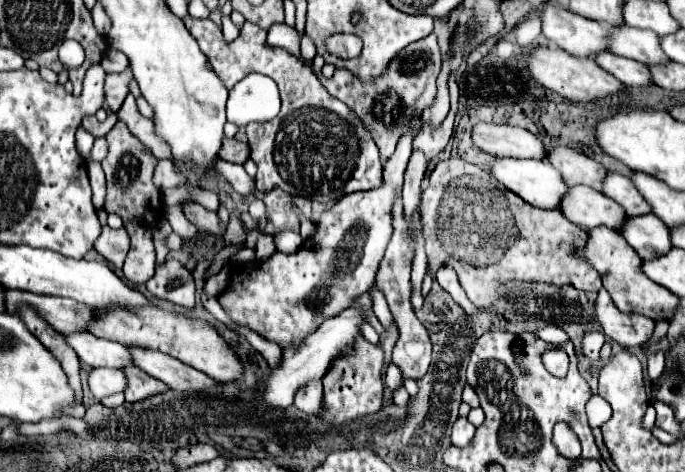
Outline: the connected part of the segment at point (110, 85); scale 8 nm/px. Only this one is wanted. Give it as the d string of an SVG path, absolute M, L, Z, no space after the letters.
M124 71L124 73L112 73L106 77L106 101L108 101L108 107L116 113L126 95L128 95L128 83L132 79L132 73L130 71Z

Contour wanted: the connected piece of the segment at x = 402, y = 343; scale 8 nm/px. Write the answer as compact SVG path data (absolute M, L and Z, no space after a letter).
M400 197L394 203L394 221L392 221L393 233L387 245L384 259L378 269L378 279L380 287L384 287L384 295L394 321L400 329L400 339L396 341L394 353L392 353L392 363L400 367L402 379L422 379L430 367L430 355L432 355L432 341L428 337L426 327L420 323L420 319L414 315L412 303L410 303L410 265L412 265L412 251L408 251L408 227L404 227L404 215L400 207Z

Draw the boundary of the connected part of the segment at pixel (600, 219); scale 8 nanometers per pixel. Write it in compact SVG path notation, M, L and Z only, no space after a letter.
M584 185L570 187L560 203L560 211L566 219L582 227L584 231L606 225L616 229L616 223L620 223L620 215L624 215L622 207L602 195L600 191Z

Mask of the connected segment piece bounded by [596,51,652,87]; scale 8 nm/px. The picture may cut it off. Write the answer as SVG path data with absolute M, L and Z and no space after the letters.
M602 51L602 53L596 55L596 63L604 71L614 75L626 87L630 87L630 85L640 87L640 85L652 83L650 75L648 75L648 69L638 61L632 61L632 59L626 59L626 57L618 57L618 55L610 53L610 51Z

